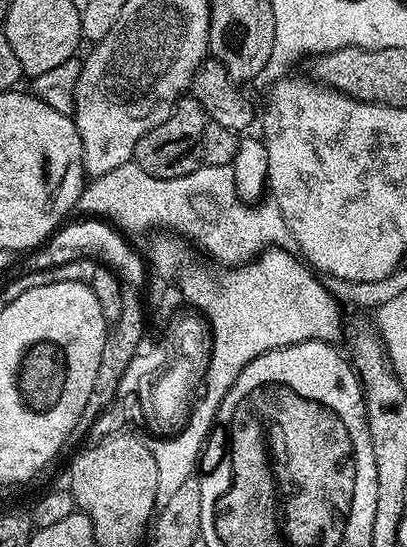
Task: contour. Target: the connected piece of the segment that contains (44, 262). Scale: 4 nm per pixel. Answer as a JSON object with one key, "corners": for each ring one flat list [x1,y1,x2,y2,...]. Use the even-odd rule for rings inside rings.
{"corners":[[104,220,73,221,66,221,60,228,54,230,36,250,28,255,30,271,55,268,76,258,94,258,96,262,102,262,107,269,112,270,126,287,141,288,146,285,146,259,145,262,141,259,140,252,128,242,129,238,117,226]]}

